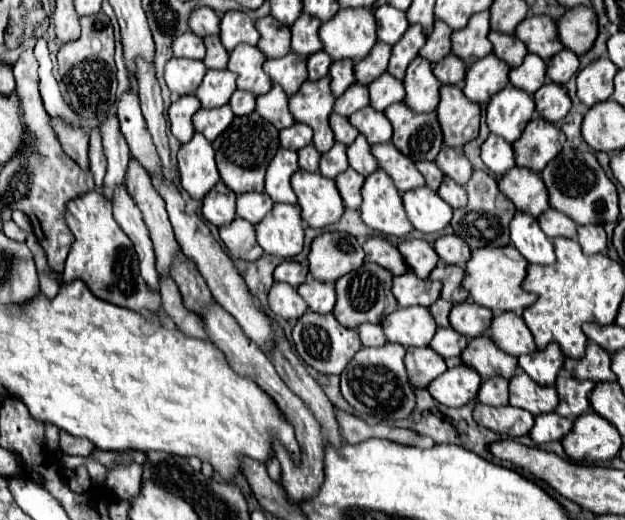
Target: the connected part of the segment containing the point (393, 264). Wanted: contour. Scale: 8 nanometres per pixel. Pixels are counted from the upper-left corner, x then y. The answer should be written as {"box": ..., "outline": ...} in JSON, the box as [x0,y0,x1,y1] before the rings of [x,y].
{"box":[362,236,408,276],"outline":[[[370,236],[370,238],[366,238],[366,242],[364,242],[362,248],[366,252],[366,262],[380,264],[382,268],[390,270],[394,276],[400,276],[400,274],[408,272],[408,266],[402,260],[398,248],[392,246],[386,238],[382,238],[382,236]]]}

